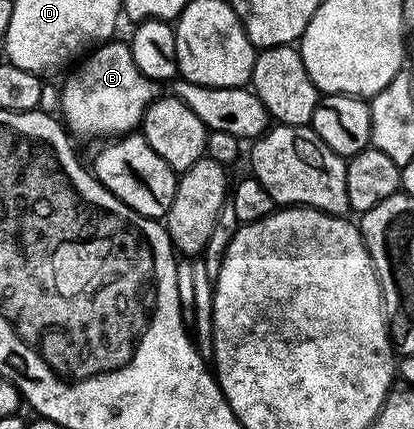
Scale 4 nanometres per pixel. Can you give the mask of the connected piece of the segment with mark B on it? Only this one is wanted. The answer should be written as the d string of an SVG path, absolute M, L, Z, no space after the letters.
M112 40L103 43L101 46L94 47L94 49L66 75L66 78L68 77L67 83L62 83L59 105L61 107L62 121L72 135L80 134L83 138L99 138L102 134L111 134L107 136L130 134L142 123L144 112L146 112L147 107L155 101L157 97L156 87L150 78L146 78L146 76L139 71L137 64L133 64L133 52L131 51L130 45L128 45L126 41L119 41L120 40Z

